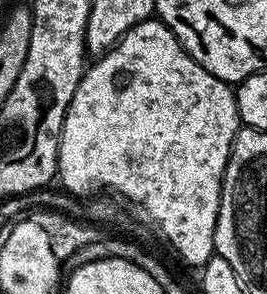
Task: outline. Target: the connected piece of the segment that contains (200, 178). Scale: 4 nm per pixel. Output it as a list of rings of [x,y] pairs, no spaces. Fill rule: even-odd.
[[[154,17],[144,20],[142,23],[137,23],[127,35],[123,35],[118,40],[118,44],[114,48],[107,51],[95,63],[98,64],[94,68],[91,66],[83,74],[80,85],[68,105],[68,113],[62,122],[62,137],[58,141],[57,182],[59,184],[62,182],[61,186],[69,191],[71,195],[90,197],[95,193],[107,191],[121,197],[123,200],[133,201],[139,208],[142,206],[158,222],[158,227],[166,234],[167,241],[178,250],[179,257],[188,266],[195,267],[195,269],[205,267],[206,262],[216,254],[214,234],[216,233],[216,221],[218,220],[220,193],[222,192],[222,174],[230,156],[230,147],[234,143],[234,138],[238,135],[240,126],[238,97],[235,88],[229,83],[220,81],[212,73],[208,73],[208,69],[201,67],[183,49],[178,38],[166,28],[166,24]]]

